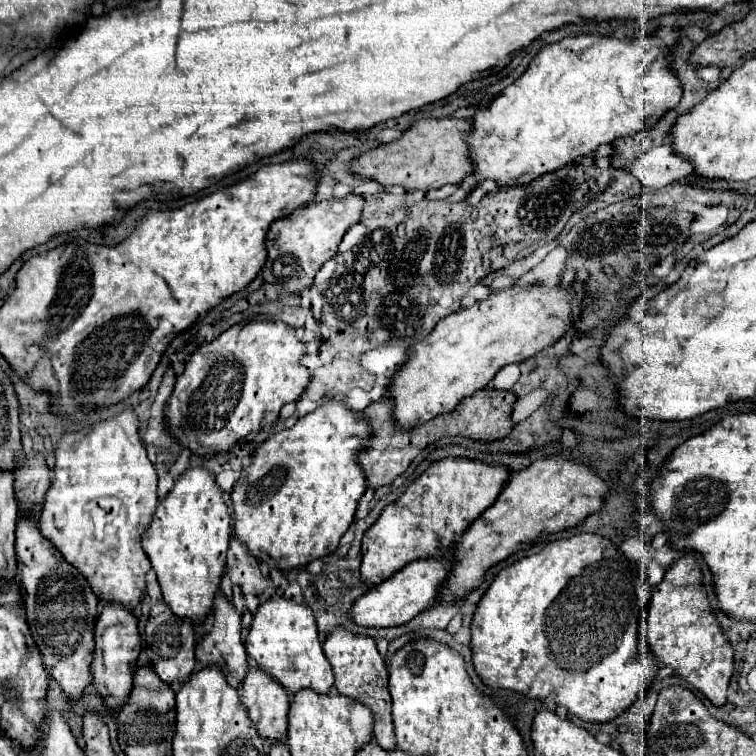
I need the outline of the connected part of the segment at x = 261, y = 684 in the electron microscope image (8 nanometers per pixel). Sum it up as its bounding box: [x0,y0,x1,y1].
[240,667,290,743]

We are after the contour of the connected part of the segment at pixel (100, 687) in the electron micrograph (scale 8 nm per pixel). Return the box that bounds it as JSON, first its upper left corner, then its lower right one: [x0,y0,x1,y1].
[92,605,140,711]

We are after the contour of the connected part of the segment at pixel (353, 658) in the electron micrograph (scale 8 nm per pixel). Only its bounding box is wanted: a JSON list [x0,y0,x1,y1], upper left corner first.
[324,627,396,751]

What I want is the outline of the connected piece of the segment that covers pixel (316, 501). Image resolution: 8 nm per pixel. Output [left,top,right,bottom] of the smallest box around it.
[230,401,370,571]

